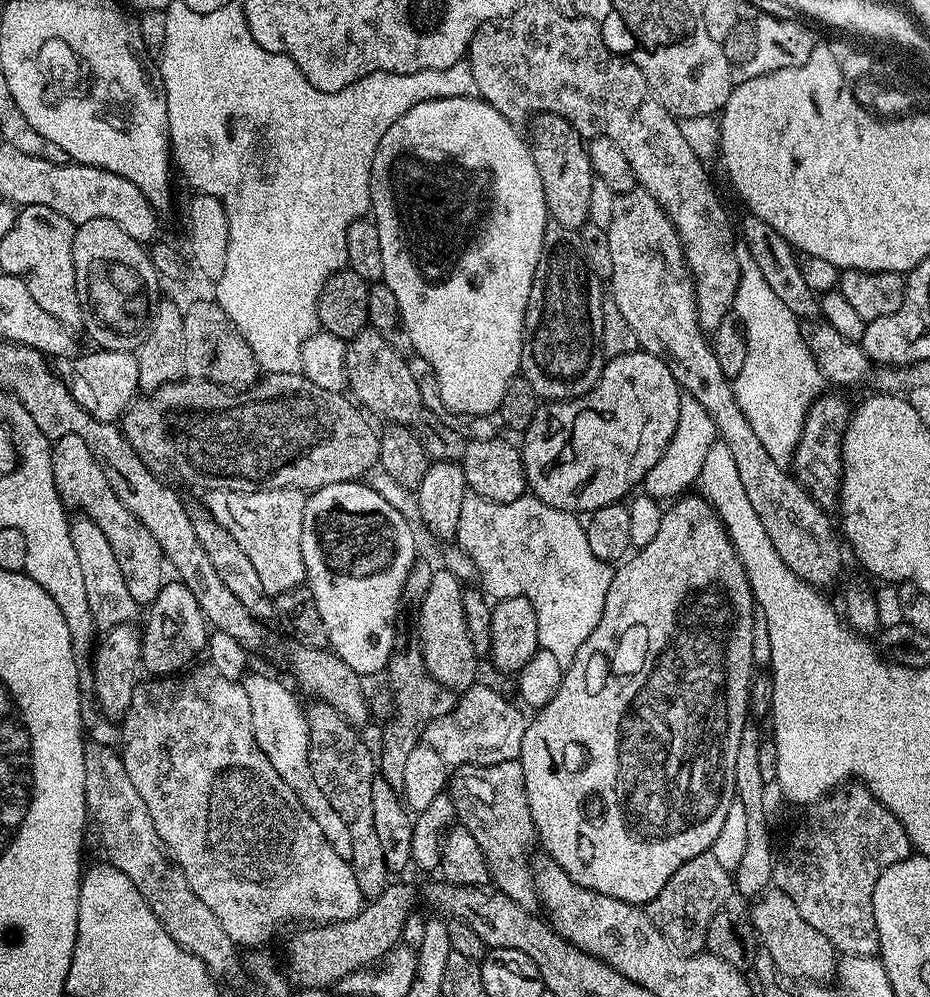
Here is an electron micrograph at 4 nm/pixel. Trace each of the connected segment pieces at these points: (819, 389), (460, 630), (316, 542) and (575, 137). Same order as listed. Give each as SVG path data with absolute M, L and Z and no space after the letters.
M737 243L736 253L740 282L734 315L744 324L748 349L746 366L742 366L742 374L732 380L732 389L738 406L742 406L742 414L746 414L746 422L750 422L754 434L758 434L758 442L766 446L766 454L770 454L774 462L788 466L796 454L806 414L825 391L826 381L808 349L805 333L800 333L801 321L770 290L748 246Z
M437 567L424 597L420 600L420 648L418 655L424 661L424 671L429 672L449 692L465 692L477 683L476 663L478 657L474 642L466 630L466 613L462 611L462 594L465 585L450 570Z
M364 482L331 484L305 499L302 562L306 586L322 614L328 648L361 678L383 673L397 647L392 619L416 560L412 528L406 517Z
M553 112L536 113L530 121L530 127L532 157L542 178L548 215L557 224L579 230L589 223L590 190L596 181L585 137L579 136L569 120Z

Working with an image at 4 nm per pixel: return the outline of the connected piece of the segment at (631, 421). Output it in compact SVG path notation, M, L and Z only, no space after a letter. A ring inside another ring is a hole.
M637 350L611 357L604 373L585 396L573 400L554 400L537 407L530 426L519 441L520 457L524 463L527 491L546 506L573 514L591 514L608 504L619 504L632 487L643 485L648 471L670 444L678 427L680 383L670 374L663 358L652 352Z

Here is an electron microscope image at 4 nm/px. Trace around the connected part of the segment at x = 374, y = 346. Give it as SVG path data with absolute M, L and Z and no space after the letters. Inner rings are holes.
M375 330L358 333L354 339L347 341L347 345L346 370L351 395L373 417L381 416L381 421L393 424L408 424L415 421L416 413L422 408L420 387L414 374L410 374L408 360L400 357L403 355L392 347L391 342L381 332Z

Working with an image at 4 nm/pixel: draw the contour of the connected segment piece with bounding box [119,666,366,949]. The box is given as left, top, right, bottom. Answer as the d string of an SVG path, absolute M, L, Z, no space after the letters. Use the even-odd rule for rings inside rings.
M211 666L196 667L189 667L179 674L148 678L148 681L145 679L137 683L134 698L130 698L130 706L119 725L120 740L124 743L122 755L126 774L130 774L130 782L134 782L142 802L146 802L146 810L150 810L150 818L154 818L154 830L158 830L158 838L162 838L162 842L168 847L168 855L175 860L182 874L186 874L190 890L194 890L194 894L198 894L198 898L202 898L202 902L210 906L210 911L217 916L222 930L226 930L228 937L241 949L256 948L259 944L266 943L283 924L288 924L291 920L304 920L300 922L315 926L334 924L337 920L348 920L352 916L357 916L366 897L358 886L358 878L354 878L352 865L348 863L347 856L338 854L338 850L334 850L334 846L326 842L326 834L322 834L318 822L310 818L298 794L294 794L294 790L290 790L286 782L282 782L282 774L278 774L278 770L270 766L270 758L262 754L254 738L250 718L250 698L246 698L243 683L222 678L222 674L218 674Z

